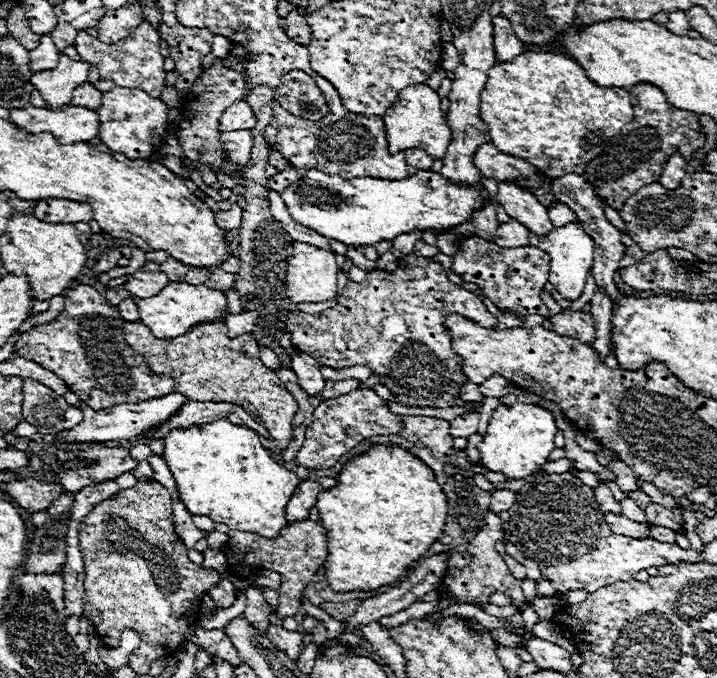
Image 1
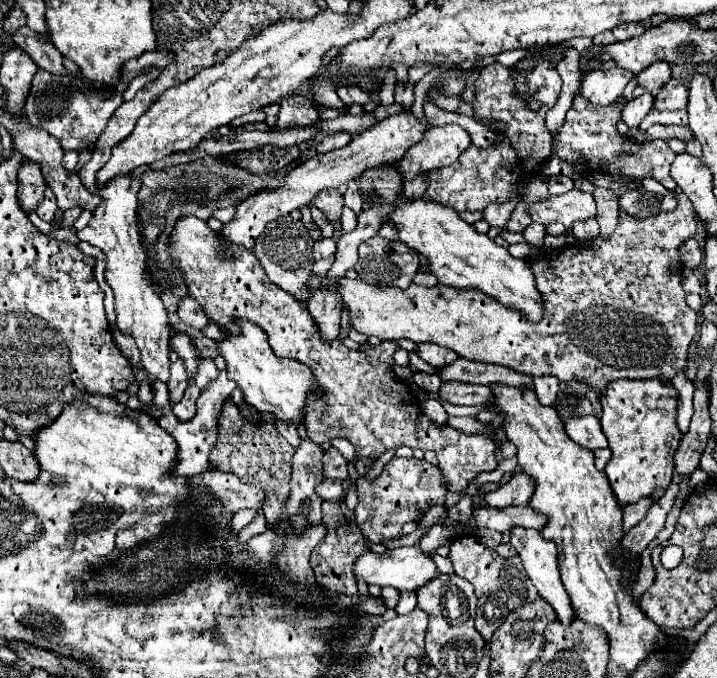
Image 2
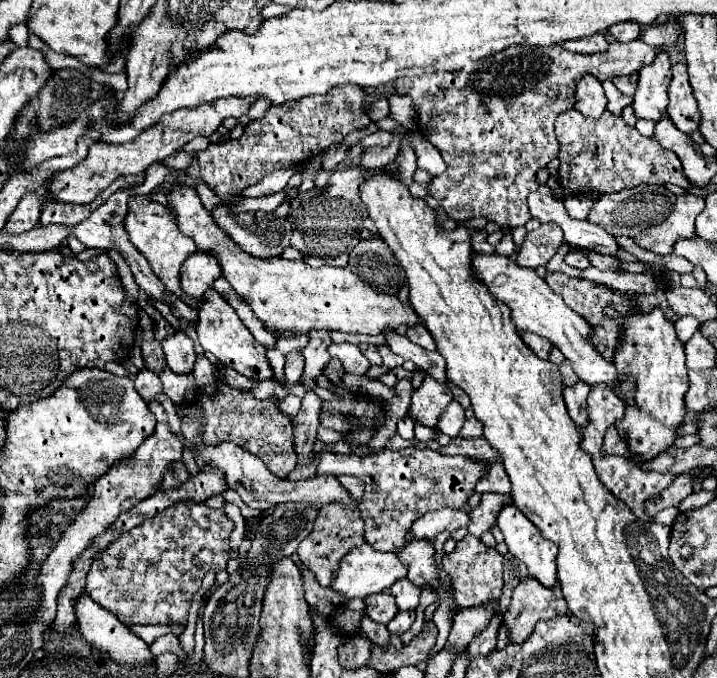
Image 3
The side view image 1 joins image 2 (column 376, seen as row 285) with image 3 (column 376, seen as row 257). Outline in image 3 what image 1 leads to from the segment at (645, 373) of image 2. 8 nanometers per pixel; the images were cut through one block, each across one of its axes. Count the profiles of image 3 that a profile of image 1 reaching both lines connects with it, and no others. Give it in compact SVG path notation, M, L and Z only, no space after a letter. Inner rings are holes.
M172 186L166 194L168 204L172 208L174 220L178 224L178 230L184 236L190 236L196 242L196 248L202 252L208 252L216 256L216 260L222 266L222 276L232 284L232 288L242 296L242 300L252 308L256 318L264 324L264 328L274 334L276 338L296 338L300 334L308 334L310 330L340 330L340 332L360 332L360 334L380 334L384 328L398 328L400 324L414 326L420 322L416 312L410 304L402 304L396 296L376 292L370 284L360 280L356 274L352 274L346 268L312 268L302 260L284 260L280 256L276 258L256 258L252 254L242 252L236 248L236 242L230 240L230 236L214 222L212 214L204 208L198 192L192 186Z

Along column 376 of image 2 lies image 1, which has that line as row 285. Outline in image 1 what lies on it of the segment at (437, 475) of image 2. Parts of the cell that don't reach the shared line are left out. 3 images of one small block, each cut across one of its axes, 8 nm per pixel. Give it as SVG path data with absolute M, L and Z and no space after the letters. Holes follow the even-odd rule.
M480 236L462 238L458 252L452 258L452 270L462 276L464 282L476 284L486 298L490 298L500 310L512 310L520 316L540 314L550 316L548 308L542 304L542 288L548 282L550 256L536 246L522 246L520 250L506 250L488 242Z

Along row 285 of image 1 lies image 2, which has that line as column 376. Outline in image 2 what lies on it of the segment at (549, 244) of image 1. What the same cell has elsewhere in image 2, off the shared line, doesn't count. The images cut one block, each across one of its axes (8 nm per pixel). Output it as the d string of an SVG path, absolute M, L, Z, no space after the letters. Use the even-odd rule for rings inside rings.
M402 546L392 548L384 554L376 554L372 550L366 550L360 554L354 562L354 576L356 580L364 580L366 584L378 584L378 586L394 586L398 590L416 590L424 586L428 580L436 578L440 572L430 556L420 552L416 546Z

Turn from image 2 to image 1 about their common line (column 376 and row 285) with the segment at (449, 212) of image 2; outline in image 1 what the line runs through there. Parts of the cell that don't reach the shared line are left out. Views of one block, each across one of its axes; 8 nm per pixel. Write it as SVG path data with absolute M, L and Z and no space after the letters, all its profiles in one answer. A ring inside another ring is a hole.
M170 282L164 290L160 290L152 298L138 298L138 312L140 320L148 324L152 334L156 338L176 338L186 334L190 328L204 324L204 322L214 322L214 320L224 320L228 312L228 300L222 290L212 290L206 286L194 286L188 282Z

